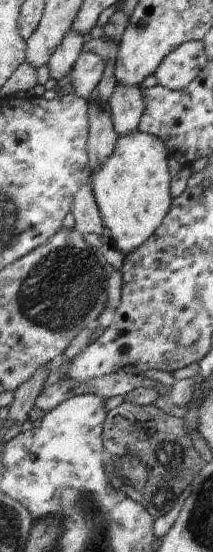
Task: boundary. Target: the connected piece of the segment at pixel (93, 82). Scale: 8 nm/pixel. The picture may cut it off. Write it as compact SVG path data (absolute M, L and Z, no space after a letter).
M82 51L72 71L74 94L88 100L102 80L106 62L91 52Z

